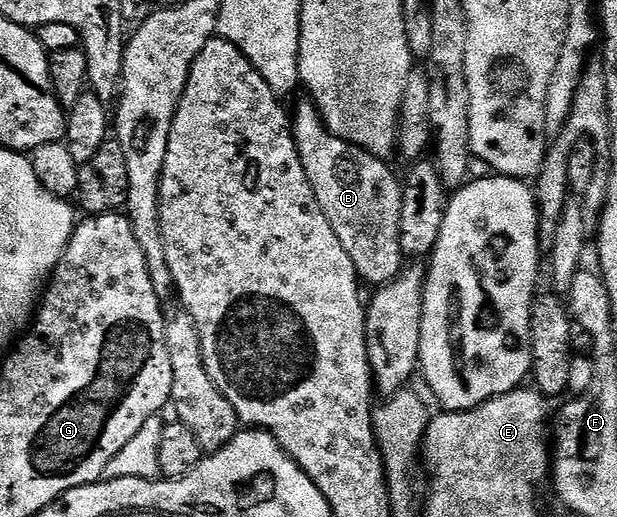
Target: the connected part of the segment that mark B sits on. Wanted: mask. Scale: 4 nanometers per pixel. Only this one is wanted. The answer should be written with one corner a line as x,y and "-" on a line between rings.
309,98
293,114
292,130
302,168
333,232
345,247
364,283
387,285
405,266
400,222
403,189
387,161
336,136
324,124
317,104

